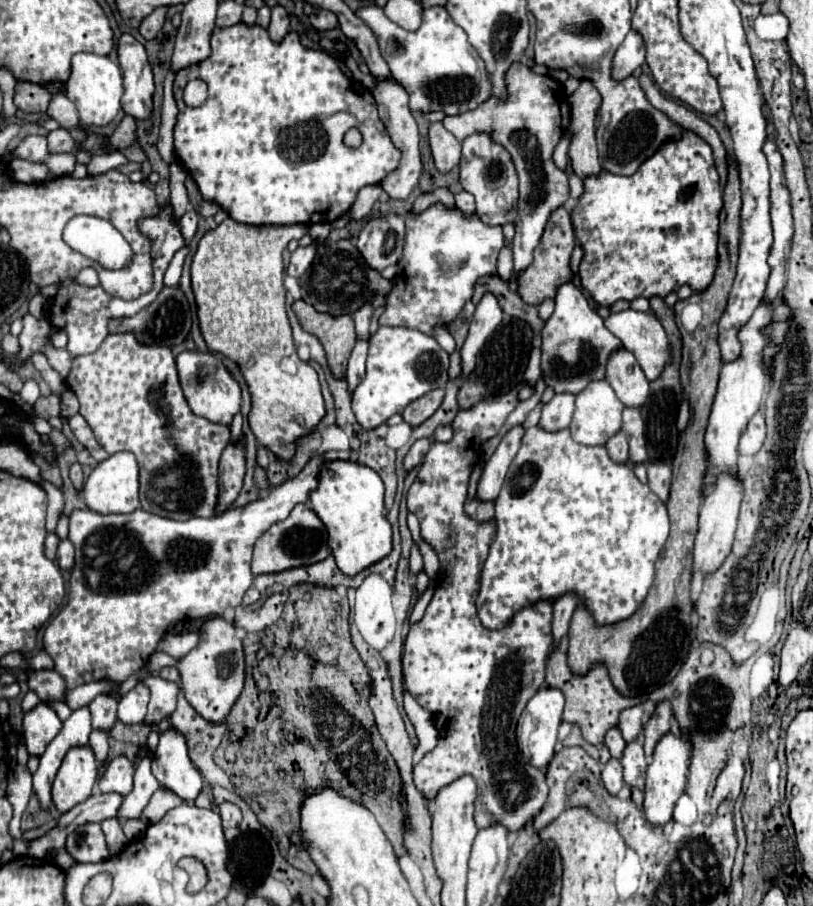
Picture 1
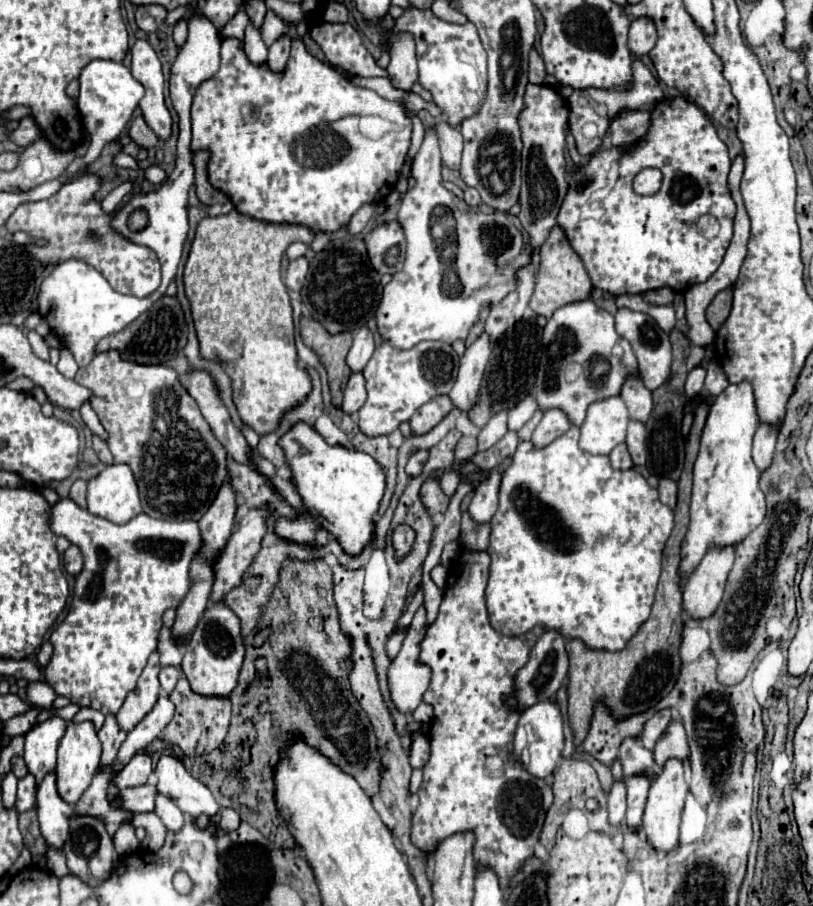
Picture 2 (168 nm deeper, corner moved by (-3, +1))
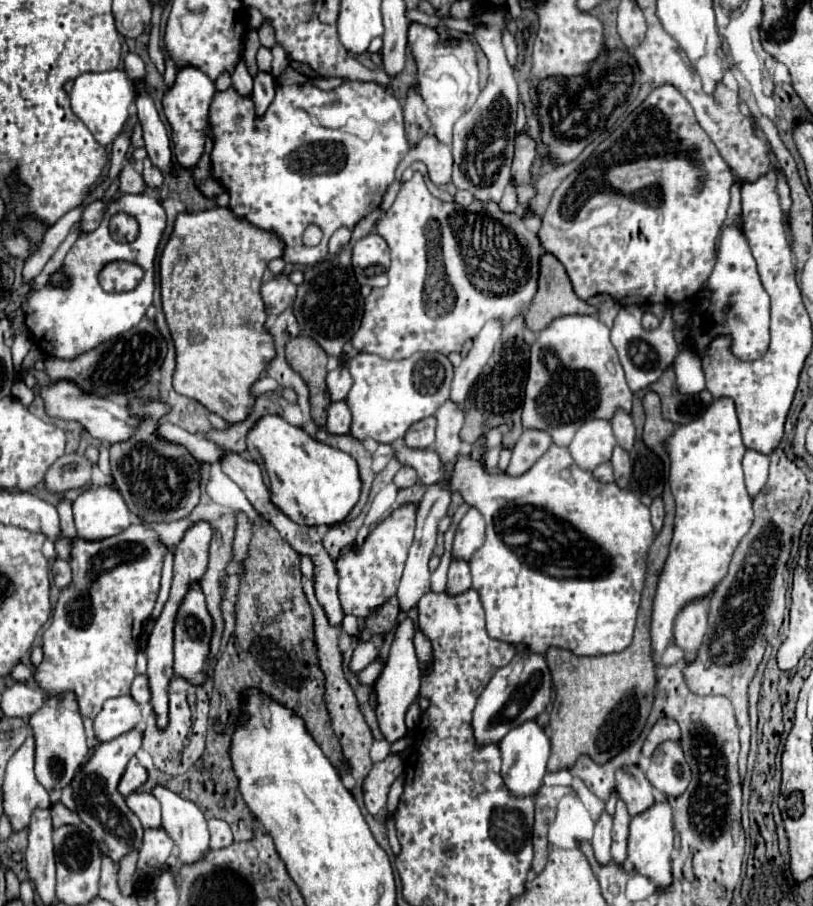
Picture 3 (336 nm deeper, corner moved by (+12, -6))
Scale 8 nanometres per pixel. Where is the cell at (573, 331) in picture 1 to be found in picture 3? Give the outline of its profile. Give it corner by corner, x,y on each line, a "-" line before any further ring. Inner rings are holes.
563,315
553,319
543,331
537,333
531,345
529,377
523,401
523,427
543,429
553,437
553,443
567,447
581,423
585,419
611,419
617,407
631,411
633,393
629,391
619,363
617,351
609,341
609,329
595,315

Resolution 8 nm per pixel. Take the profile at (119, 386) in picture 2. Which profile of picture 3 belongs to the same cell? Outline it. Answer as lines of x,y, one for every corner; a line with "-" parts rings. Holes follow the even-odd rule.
129,397
127,411
139,421
139,425
131,439
109,447
109,461
113,483
123,495
131,515
147,525
189,517
201,497
201,463
183,445
171,443
157,433
161,419
171,407
151,397

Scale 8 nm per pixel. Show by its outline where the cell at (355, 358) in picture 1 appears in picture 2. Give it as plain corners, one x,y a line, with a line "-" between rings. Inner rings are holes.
360,372
352,374
350,380
348,380
348,386
344,390
344,402
342,402
342,410
346,414
356,414
364,400
366,400
366,386
364,386
364,376

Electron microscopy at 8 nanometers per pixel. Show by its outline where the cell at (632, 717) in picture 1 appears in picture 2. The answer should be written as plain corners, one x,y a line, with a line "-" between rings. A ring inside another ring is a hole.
668,710
658,712
650,722
646,722
644,732
642,732
642,736
640,736
640,742
644,744
644,748
654,750
656,740
666,732
666,728
668,728
670,722
672,722
672,712
668,712

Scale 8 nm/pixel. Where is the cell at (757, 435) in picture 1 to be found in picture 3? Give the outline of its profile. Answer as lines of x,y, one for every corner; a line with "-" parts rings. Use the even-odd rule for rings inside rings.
747,449
745,457
743,457
743,471
745,471
745,487
749,491
749,495
757,495
757,491
761,491
761,487
767,481
767,467
769,467
769,457
755,451
755,449

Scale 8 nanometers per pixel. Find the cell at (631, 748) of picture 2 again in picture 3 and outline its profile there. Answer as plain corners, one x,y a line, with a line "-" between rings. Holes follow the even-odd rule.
619,769
615,773
617,781
617,793
619,797
627,803
627,809
631,815
637,815
645,811
645,807
651,807
655,797
653,797
653,785
647,781
641,769

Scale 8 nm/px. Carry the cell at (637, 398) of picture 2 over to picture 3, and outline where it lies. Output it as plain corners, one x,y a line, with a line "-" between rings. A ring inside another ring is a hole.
617,409
613,419
611,419
611,425
613,425
613,433
617,437
617,443
621,447
625,447
627,451
631,451
633,439
635,439
635,427
633,427
631,415
627,411
623,411
623,409

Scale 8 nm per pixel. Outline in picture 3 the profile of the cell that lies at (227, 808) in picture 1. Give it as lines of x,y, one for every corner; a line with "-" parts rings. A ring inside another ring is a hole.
209,819
211,831
211,849
221,849
233,843
233,833
223,819

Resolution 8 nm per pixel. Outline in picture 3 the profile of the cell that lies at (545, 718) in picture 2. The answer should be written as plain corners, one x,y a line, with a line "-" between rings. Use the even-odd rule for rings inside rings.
525,721
517,727
513,727
501,741
499,741
499,749
501,749
501,777
503,783
509,787
509,791
517,797
525,797
525,795
533,795
537,793
537,789
541,787
543,775
547,771
547,759
549,759
549,739
545,735
545,731
537,725
537,721

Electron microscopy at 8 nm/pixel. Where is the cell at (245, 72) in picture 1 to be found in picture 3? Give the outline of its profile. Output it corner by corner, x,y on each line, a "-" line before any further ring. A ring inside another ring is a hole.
291,67
277,77
275,99
263,117
257,117
251,97
239,95
233,87
215,91
209,107
209,127
213,137
211,175
227,189
229,209
255,227
281,235
285,243
283,259
299,265
313,265
325,259
329,237
339,227
353,229
359,219
381,205
389,183
395,179
395,167
409,151
403,129
403,107
393,93
377,83
363,81
345,81
333,91
321,91
307,75
-
309,225
317,225
323,231
317,247
303,245
303,233

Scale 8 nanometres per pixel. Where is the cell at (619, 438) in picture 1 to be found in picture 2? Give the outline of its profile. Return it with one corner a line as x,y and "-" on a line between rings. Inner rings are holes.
618,444
612,452
610,452
610,464
614,470
630,470
632,468
632,460
628,454
626,444

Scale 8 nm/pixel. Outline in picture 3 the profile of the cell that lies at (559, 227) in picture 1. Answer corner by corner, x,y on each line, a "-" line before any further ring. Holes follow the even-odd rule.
543,253
541,259
539,259
539,287
537,287
537,293
535,293
535,299
531,301
529,309
527,309
527,315
525,315
525,325
531,329
531,331
541,331
547,327
547,323
555,317
561,317
561,315
573,315
573,313
579,313
579,315
595,315
597,309
587,305
585,301
581,301
575,293
573,293
573,287
571,287
571,281
565,273
565,267
559,263
557,257
553,257
551,253

